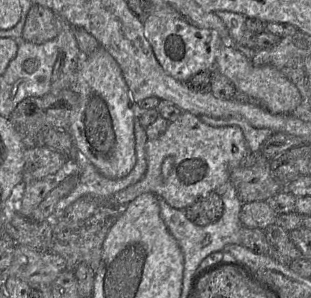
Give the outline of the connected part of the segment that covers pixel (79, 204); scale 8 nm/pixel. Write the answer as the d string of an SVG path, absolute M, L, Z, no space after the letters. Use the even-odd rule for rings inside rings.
M183 111L177 119L170 122L166 131L159 138L154 140L148 139L145 149L147 171L142 180L115 193L107 201L100 201L92 196L81 197L68 206L63 214L73 221L84 220L92 216L101 204L124 207L139 195L147 192L154 193L159 198L163 198L175 209L185 210L201 197L205 197L225 184L229 180L230 173L235 168L243 165L249 151L243 132L238 126L214 127L204 123L200 117ZM167 158L172 159L172 168L167 175L163 175L162 166Z

